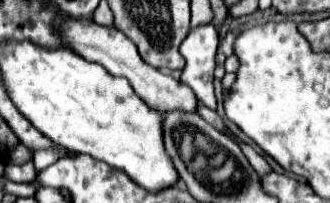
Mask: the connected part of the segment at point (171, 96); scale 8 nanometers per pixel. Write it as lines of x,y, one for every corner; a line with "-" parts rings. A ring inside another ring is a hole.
63,20
61,34
69,42
69,46
75,54
83,56
87,62
101,64
111,76
127,78
129,84
133,86
133,90
137,92
137,96
143,98
143,102
147,106
151,106
153,110
159,110
163,114
167,114
169,110
197,112
197,96
193,94
193,90
189,90
189,86
185,86
183,82
175,80
167,74
161,74
157,68
143,62
139,58
137,46
133,46
133,42
125,34
121,34
117,28
105,28
95,22
85,22
85,20

